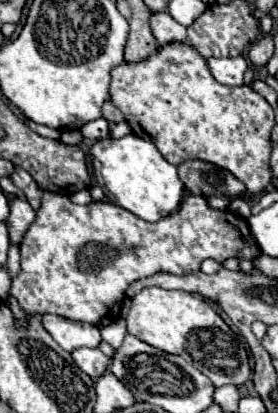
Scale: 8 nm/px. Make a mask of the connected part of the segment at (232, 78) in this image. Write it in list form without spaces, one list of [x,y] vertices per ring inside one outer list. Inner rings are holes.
[[[236,56],[236,58],[208,58],[206,60],[210,72],[214,74],[214,78],[220,84],[226,86],[242,86],[242,78],[244,72],[248,68],[248,62],[244,56]]]

